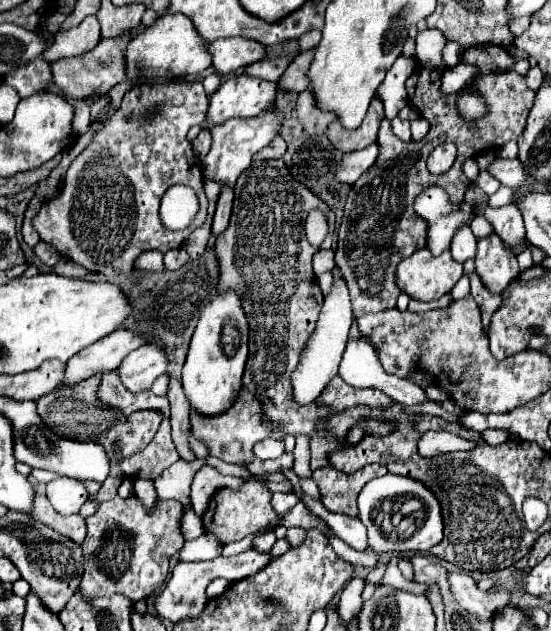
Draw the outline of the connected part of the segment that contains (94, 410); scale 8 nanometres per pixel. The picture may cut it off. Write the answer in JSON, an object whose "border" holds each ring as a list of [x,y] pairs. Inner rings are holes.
{"border":[[[101,376],[97,378],[89,378],[87,382],[75,384],[71,388],[65,390],[53,390],[49,394],[45,394],[43,398],[37,400],[37,412],[43,418],[43,422],[61,438],[71,438],[71,440],[93,440],[105,446],[105,451],[111,458],[111,474],[105,480],[103,488],[91,496],[91,500],[111,500],[117,494],[117,486],[123,482],[125,475],[119,468],[117,462],[117,454],[135,454],[141,452],[155,436],[159,424],[161,424],[161,412],[153,412],[153,410],[141,410],[141,412],[133,412],[129,416],[125,416],[123,412],[119,412],[117,408],[113,410],[109,404],[103,404],[97,396],[101,384]],[[115,440],[119,440],[119,450],[116,450]]]}

